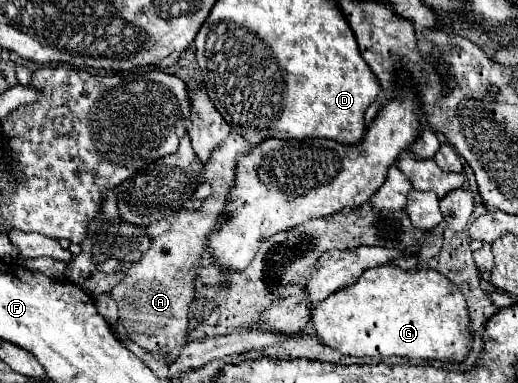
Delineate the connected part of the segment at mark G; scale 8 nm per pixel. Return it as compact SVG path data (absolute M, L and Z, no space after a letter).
M394 265L370 267L352 285L314 305L310 327L322 345L358 357L402 355L462 361L470 347L466 301L456 285L432 269L412 273Z

